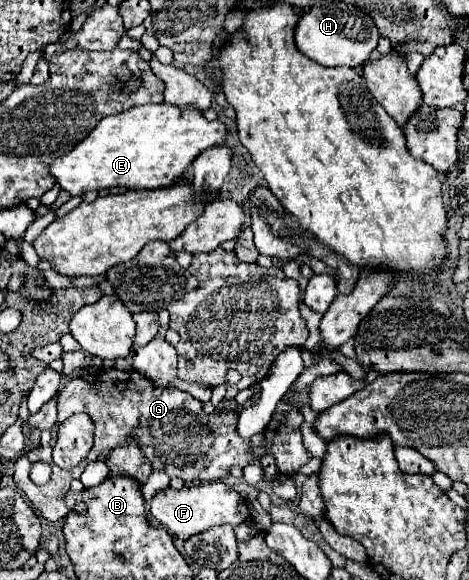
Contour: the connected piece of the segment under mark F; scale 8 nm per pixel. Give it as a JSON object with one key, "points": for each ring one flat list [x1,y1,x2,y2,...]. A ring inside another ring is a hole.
{"points":[[209,482,203,486,191,486,191,488,183,488,183,490,165,488,153,496,151,514,179,540,187,540,193,534,205,532,219,524,229,524,235,528,243,522,249,522,247,502,243,500,243,496,239,492,235,492,229,484,223,484,223,482]]}

